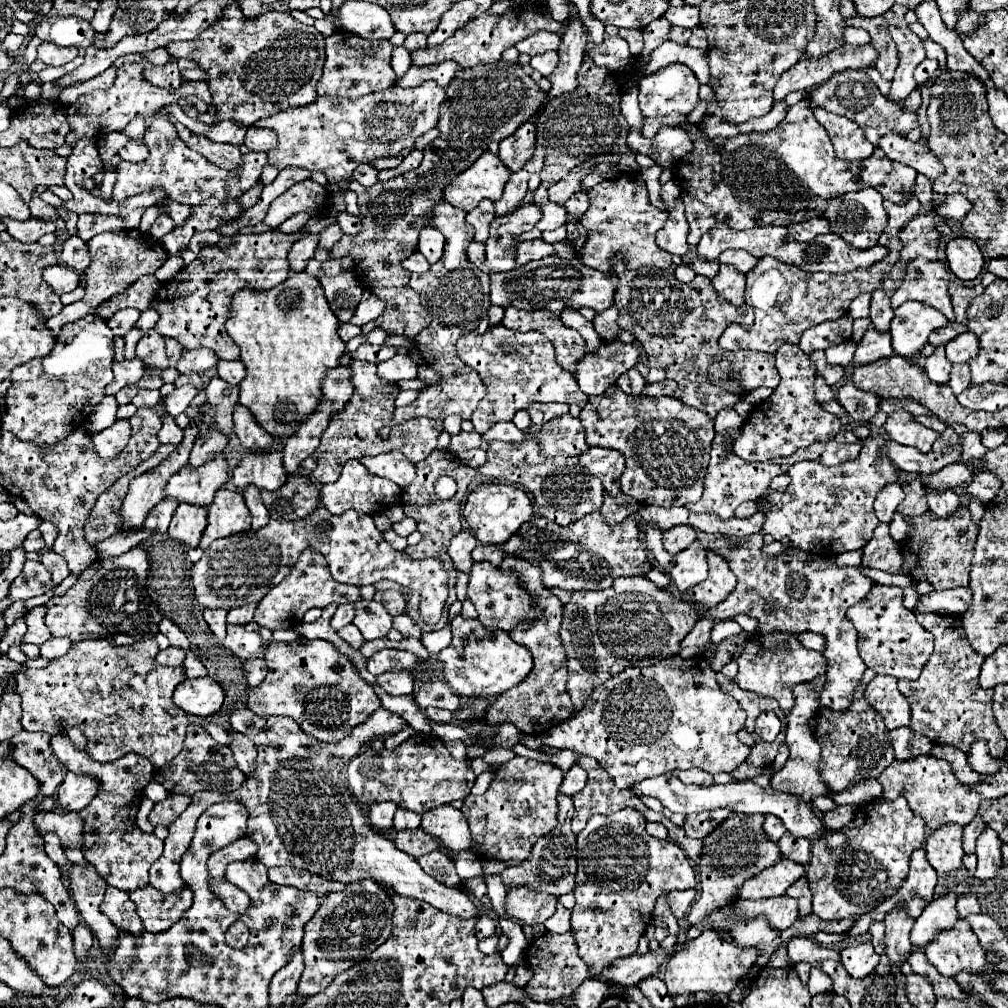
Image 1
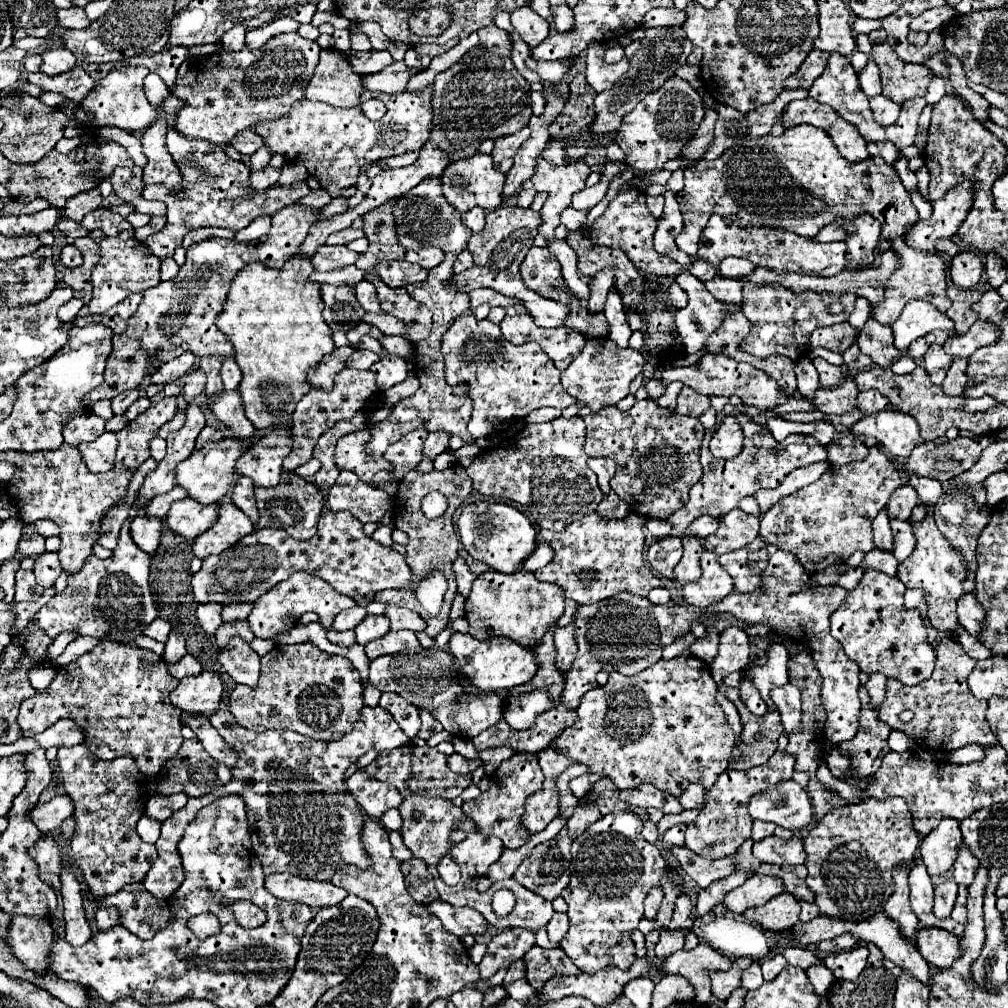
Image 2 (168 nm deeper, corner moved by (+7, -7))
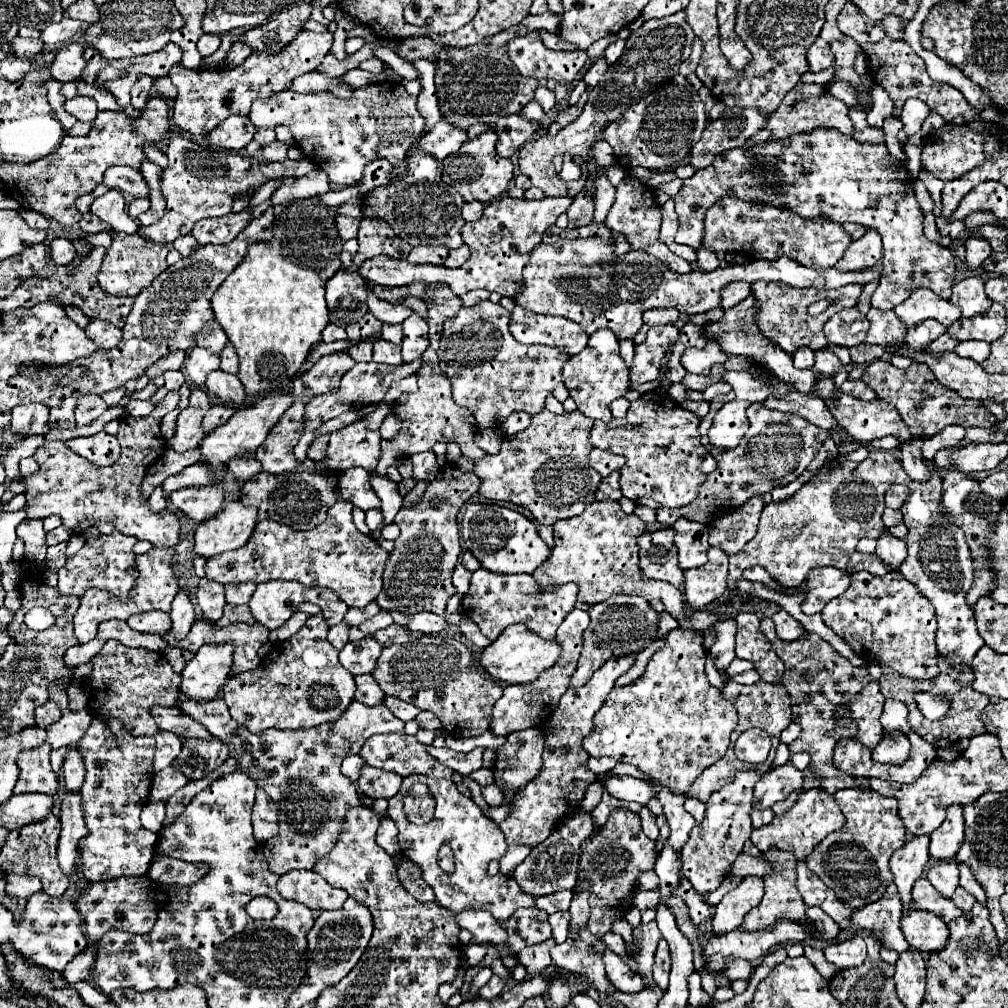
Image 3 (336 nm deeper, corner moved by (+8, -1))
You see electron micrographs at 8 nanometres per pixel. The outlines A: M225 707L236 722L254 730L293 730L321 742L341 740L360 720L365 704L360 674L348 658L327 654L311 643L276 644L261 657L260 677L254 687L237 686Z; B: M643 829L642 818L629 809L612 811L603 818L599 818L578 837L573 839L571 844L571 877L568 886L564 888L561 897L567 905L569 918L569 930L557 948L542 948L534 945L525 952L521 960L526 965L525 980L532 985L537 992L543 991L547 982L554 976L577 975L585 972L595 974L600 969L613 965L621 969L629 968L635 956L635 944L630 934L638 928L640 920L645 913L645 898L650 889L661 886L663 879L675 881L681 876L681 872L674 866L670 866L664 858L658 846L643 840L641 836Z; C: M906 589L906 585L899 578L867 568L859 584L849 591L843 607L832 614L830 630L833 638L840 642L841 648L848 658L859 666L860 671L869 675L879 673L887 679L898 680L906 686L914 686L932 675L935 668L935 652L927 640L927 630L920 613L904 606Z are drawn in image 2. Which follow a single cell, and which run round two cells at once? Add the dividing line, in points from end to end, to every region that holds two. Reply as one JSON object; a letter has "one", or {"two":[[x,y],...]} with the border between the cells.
{"A":"one","B":{"two":[[558,947],[569,959],[581,971]]},"C":"one"}

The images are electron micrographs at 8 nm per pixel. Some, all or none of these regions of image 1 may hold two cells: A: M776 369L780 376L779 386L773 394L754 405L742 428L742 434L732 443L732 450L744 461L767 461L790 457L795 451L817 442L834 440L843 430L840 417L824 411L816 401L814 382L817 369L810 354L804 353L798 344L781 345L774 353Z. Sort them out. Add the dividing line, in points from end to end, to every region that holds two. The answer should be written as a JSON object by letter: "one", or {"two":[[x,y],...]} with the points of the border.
{"A":"one"}

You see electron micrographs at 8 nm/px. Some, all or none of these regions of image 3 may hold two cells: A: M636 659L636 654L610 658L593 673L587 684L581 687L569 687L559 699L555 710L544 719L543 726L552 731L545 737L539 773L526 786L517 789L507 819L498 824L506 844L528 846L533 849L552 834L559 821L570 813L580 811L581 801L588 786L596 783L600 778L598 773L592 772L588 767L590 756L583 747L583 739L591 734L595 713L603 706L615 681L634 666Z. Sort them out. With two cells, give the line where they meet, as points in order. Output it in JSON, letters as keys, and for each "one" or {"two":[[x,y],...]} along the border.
{"A":"one"}

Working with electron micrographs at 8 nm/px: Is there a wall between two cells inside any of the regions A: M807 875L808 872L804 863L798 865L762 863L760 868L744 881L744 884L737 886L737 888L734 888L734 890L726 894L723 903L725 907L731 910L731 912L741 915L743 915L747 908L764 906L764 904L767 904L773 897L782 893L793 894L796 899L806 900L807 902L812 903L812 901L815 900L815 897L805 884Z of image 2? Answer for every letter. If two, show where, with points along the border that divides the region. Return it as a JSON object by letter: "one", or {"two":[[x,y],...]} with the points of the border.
{"A":{"two":[[754,873],[777,876],[783,882],[785,892]]}}

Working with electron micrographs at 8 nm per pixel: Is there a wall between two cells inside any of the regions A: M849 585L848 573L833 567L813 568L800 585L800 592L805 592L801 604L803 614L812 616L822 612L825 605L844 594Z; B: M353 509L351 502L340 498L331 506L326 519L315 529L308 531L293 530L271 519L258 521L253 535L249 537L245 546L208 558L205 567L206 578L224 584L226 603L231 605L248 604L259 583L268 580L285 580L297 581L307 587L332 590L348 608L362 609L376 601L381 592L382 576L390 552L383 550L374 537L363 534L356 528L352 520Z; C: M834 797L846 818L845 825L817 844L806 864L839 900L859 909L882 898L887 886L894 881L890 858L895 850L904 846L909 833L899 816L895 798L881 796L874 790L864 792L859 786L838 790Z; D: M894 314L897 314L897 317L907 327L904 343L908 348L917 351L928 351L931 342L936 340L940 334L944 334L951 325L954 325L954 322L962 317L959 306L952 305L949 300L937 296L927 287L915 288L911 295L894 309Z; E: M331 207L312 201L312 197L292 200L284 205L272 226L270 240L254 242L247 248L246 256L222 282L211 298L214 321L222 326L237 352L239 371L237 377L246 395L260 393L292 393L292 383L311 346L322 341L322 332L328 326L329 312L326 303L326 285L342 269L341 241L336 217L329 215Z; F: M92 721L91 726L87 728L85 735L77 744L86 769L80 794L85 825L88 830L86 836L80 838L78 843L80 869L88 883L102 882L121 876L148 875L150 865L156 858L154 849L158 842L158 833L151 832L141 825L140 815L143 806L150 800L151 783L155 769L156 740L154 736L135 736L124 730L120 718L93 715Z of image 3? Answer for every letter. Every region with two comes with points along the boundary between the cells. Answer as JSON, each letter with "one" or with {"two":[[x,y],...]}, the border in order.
{"A":"one","B":{"two":[[224,584],[247,580],[252,580],[257,584]]},"C":"one","D":{"two":[[907,328],[928,318],[938,321],[947,328]]},"E":"one","F":"one"}

